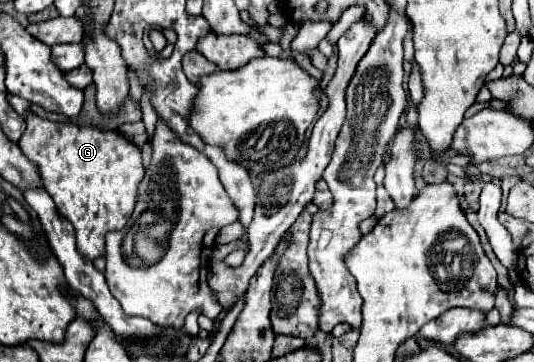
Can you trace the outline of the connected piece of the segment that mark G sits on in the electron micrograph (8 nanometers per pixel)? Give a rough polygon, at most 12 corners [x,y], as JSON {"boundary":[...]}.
{"boundary":[[25,118],[19,148],[95,260],[145,174],[119,130]]}

